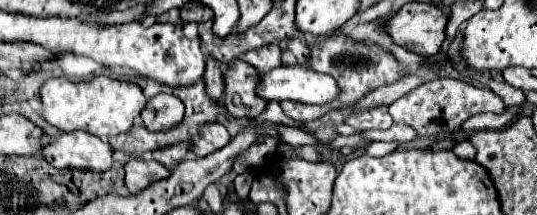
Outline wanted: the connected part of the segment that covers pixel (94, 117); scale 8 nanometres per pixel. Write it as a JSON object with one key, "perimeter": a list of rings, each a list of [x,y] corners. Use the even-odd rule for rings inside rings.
{"perimeter":[[[64,77],[48,79],[42,89],[40,97],[44,103],[44,119],[62,129],[62,131],[88,131],[102,141],[108,141],[114,135],[128,133],[134,125],[134,119],[140,117],[146,97],[142,87],[130,81],[116,81],[110,77],[94,77],[90,81],[68,81]]]}

